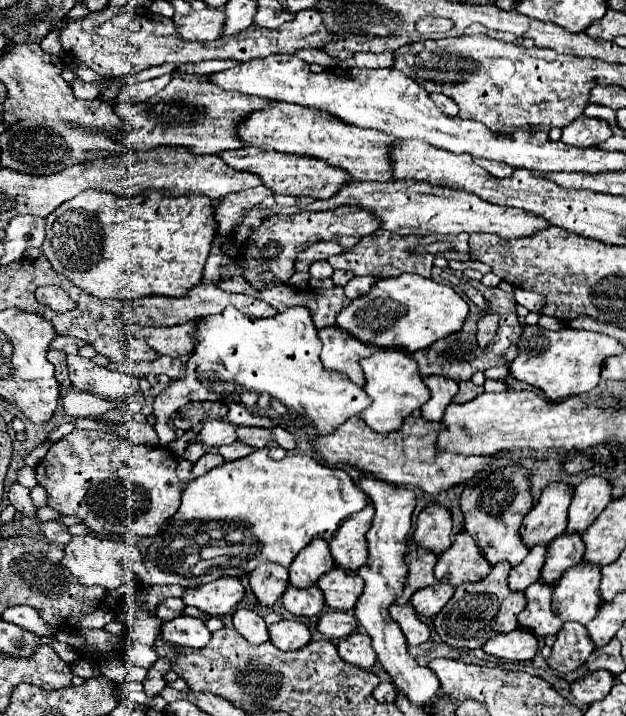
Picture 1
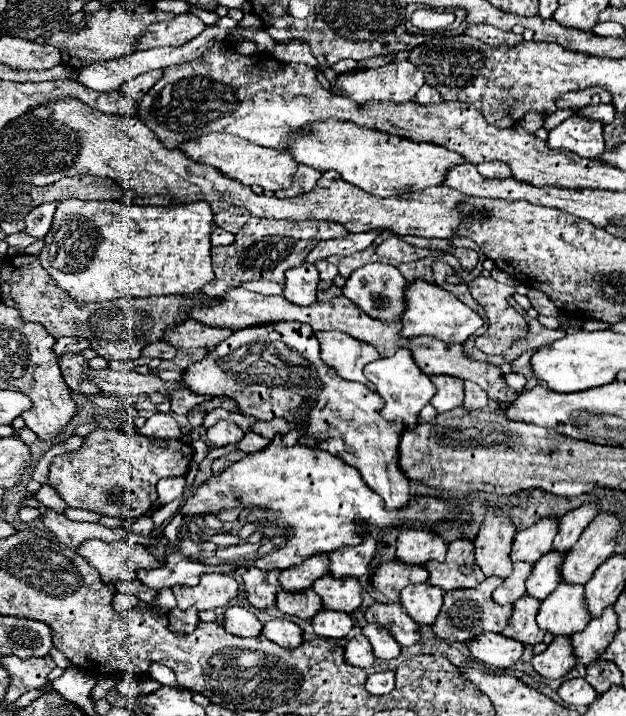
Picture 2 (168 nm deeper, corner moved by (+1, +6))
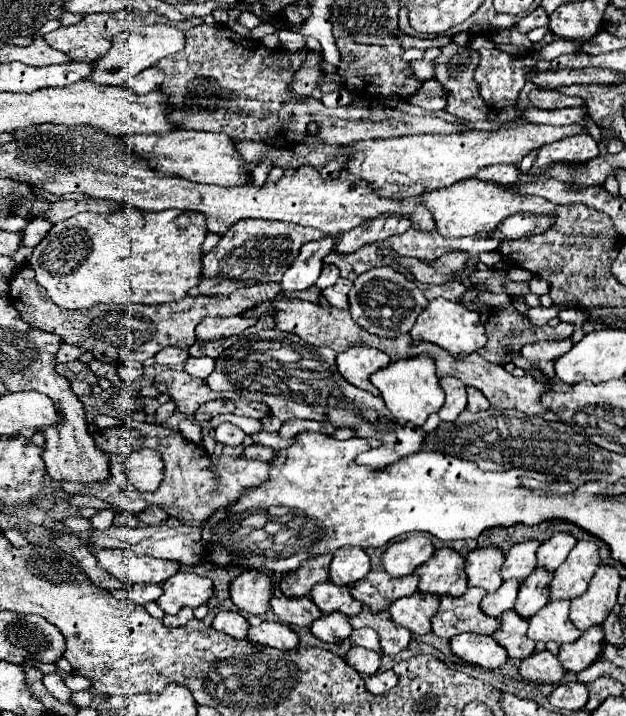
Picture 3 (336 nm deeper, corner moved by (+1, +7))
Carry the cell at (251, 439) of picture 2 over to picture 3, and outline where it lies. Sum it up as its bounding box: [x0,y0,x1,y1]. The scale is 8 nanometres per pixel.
[252,431,292,451]

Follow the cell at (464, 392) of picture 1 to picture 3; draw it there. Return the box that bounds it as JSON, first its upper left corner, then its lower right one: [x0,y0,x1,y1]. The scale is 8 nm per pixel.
[466,387,490,411]

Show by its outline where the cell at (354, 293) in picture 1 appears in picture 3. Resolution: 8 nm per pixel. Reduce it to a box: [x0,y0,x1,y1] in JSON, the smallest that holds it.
[348,267,428,337]

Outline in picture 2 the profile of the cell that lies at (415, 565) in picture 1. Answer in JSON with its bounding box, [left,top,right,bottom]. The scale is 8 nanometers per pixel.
[368,560,428,604]

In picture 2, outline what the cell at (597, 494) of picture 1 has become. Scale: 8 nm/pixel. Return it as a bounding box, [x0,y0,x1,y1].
[552,504,598,552]

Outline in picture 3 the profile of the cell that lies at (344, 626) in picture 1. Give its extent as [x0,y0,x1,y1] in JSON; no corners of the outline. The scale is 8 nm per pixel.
[310,611,352,643]

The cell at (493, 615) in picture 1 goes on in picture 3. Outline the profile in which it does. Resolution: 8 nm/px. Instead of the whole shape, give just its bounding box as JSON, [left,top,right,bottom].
[432,587,500,639]

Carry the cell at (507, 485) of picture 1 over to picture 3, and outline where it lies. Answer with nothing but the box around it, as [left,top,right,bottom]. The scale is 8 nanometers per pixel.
[466,545,504,593]

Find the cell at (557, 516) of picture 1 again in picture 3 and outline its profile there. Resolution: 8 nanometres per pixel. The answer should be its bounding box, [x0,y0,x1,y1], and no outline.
[502,539,540,579]

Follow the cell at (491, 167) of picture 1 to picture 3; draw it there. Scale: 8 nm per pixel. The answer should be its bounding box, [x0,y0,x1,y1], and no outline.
[476,165,518,185]

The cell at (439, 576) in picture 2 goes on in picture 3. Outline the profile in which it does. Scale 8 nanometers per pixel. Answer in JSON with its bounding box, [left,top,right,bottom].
[418,549,468,597]

